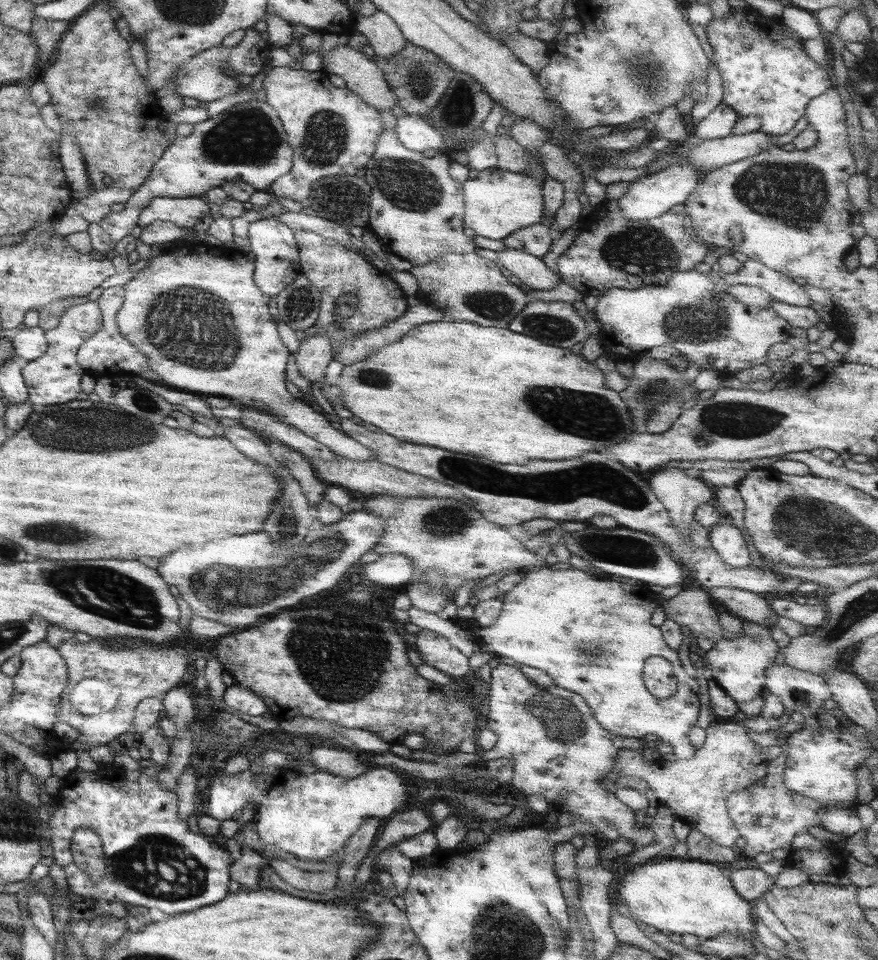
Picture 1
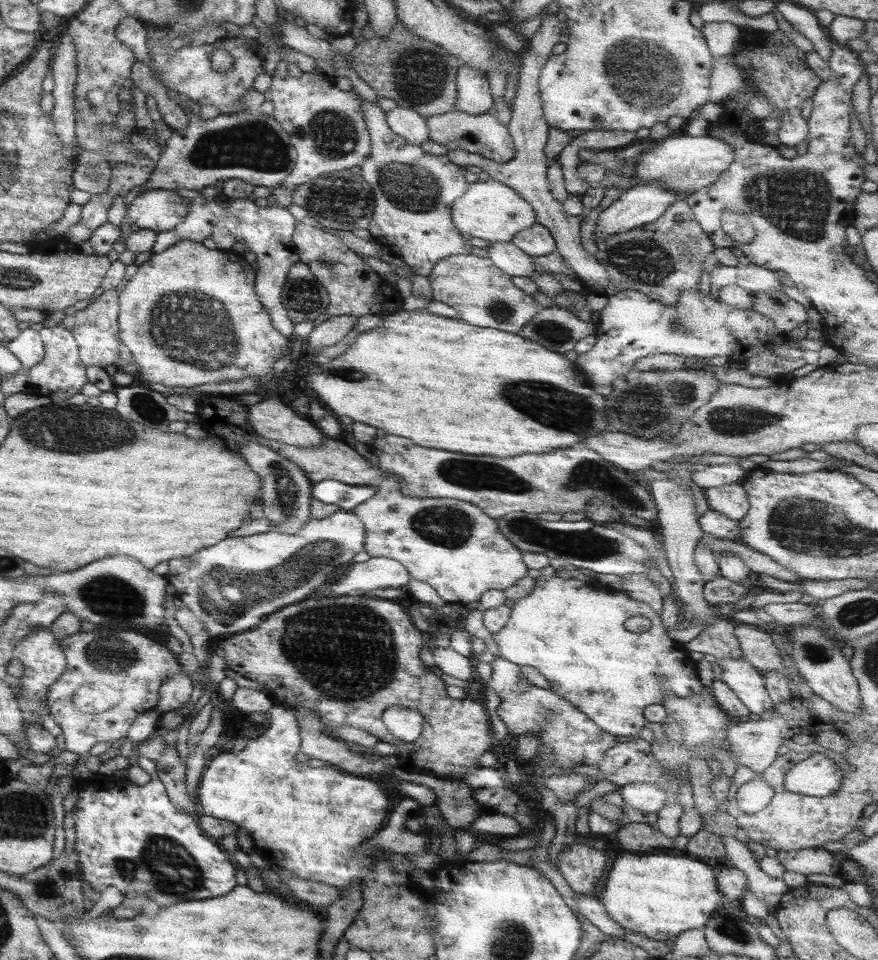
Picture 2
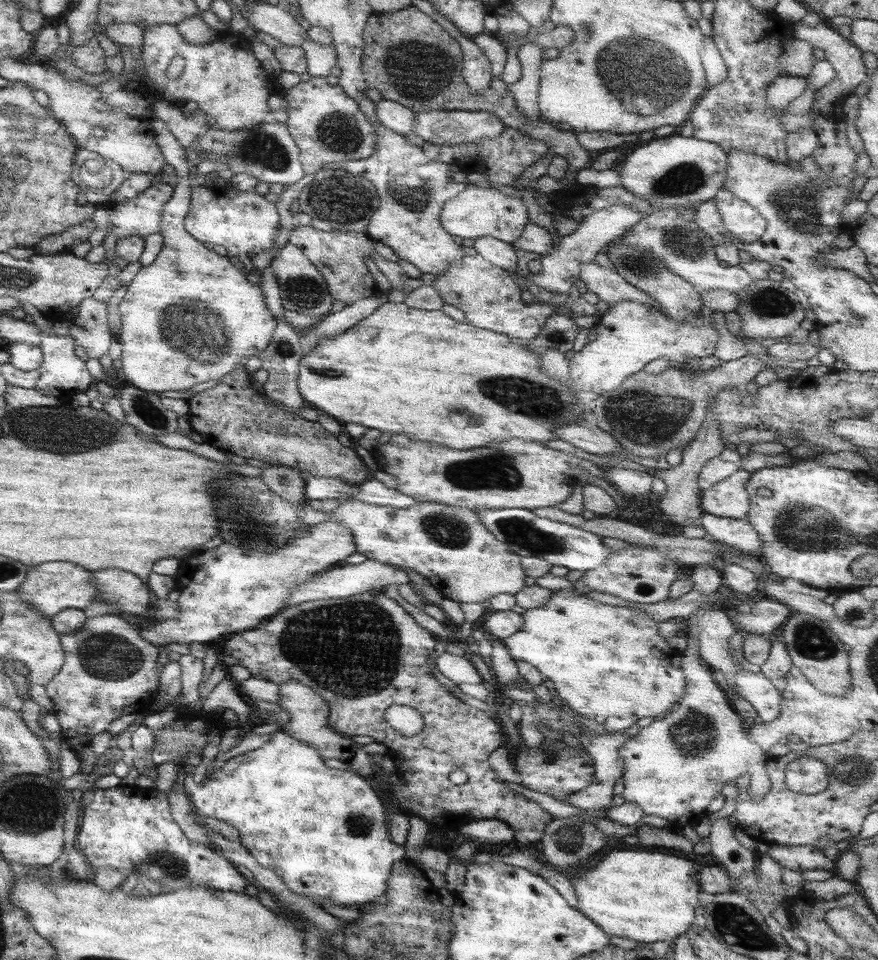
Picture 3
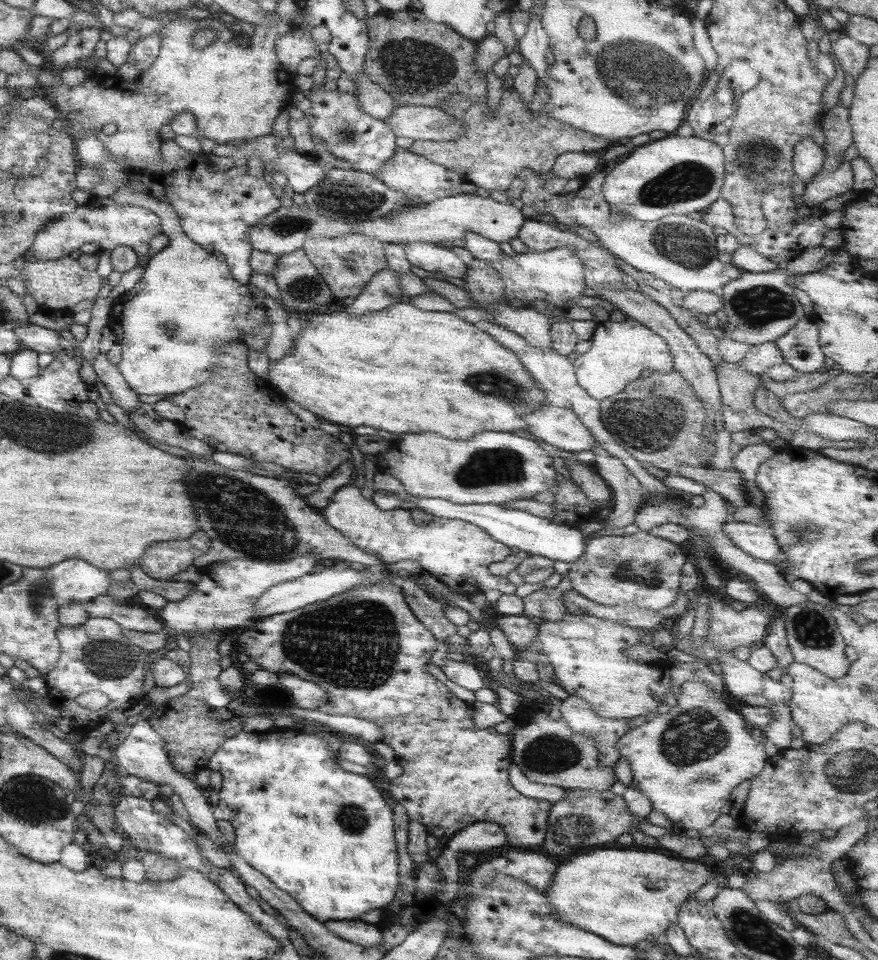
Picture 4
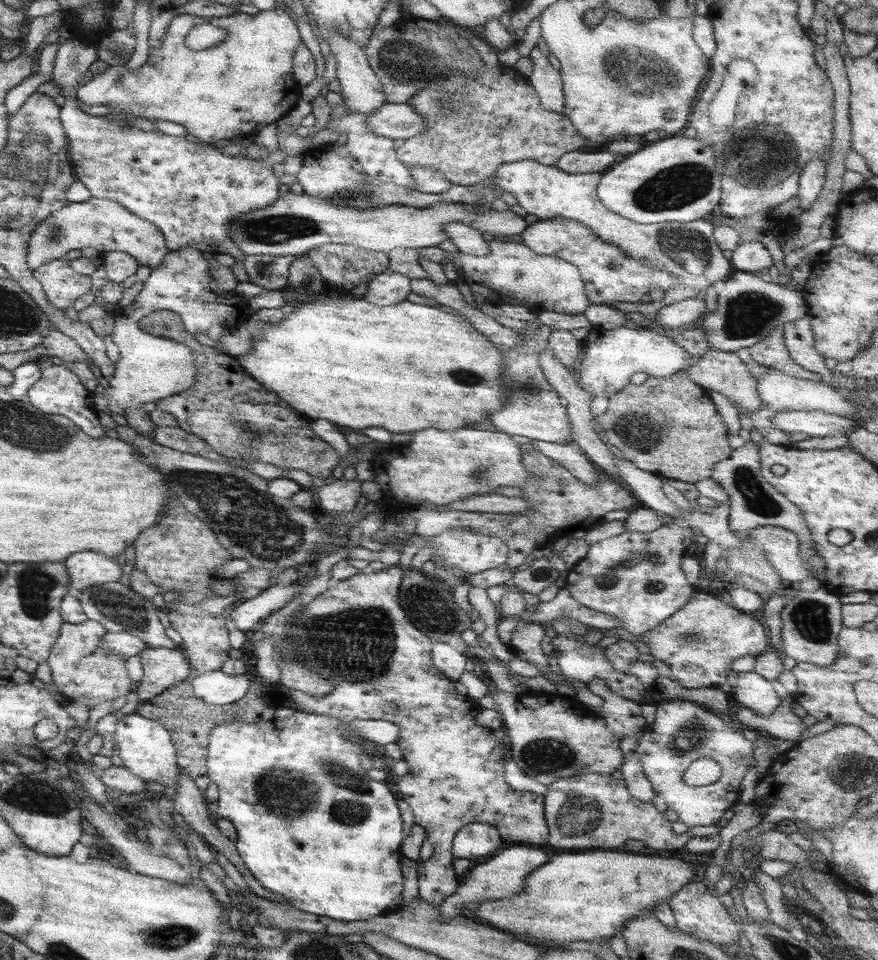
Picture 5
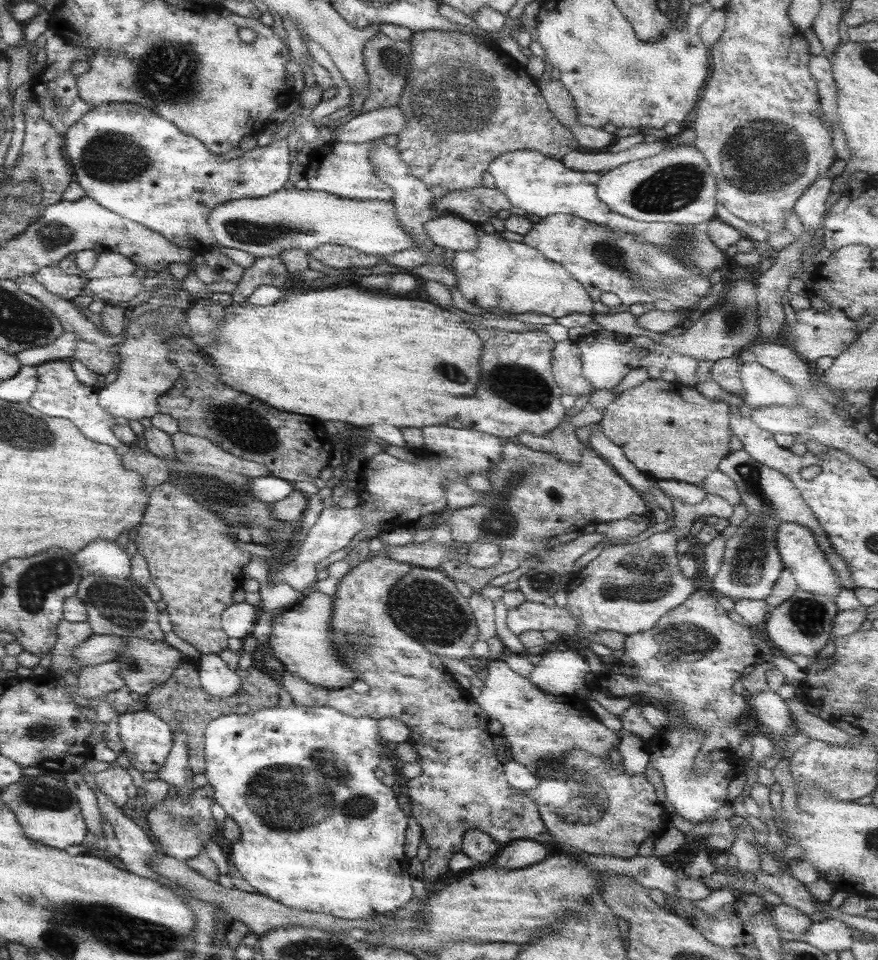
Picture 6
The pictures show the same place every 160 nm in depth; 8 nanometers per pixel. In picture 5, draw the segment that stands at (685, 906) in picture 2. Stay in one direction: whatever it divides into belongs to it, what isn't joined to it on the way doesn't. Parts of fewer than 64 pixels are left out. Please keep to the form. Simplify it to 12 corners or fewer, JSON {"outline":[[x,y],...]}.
{"outline":[[564,852],[464,915],[607,942],[693,878],[682,859]]}

